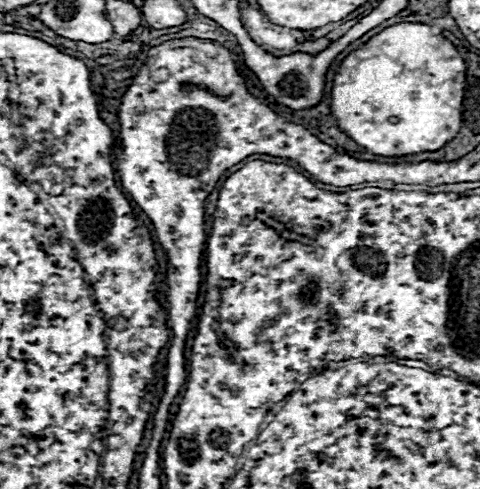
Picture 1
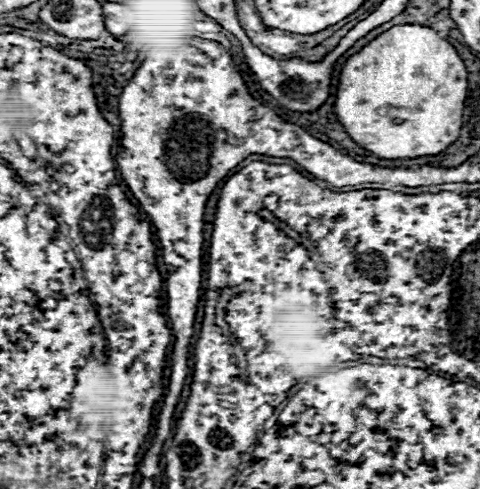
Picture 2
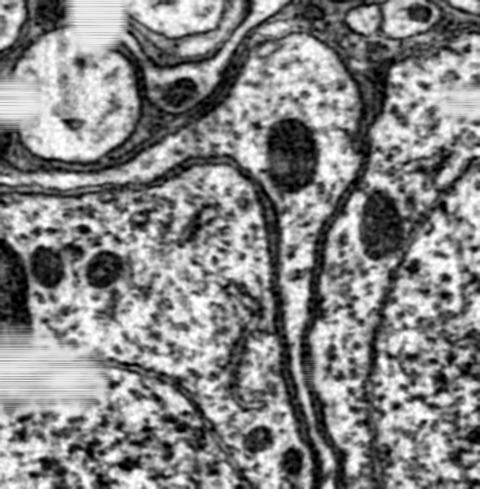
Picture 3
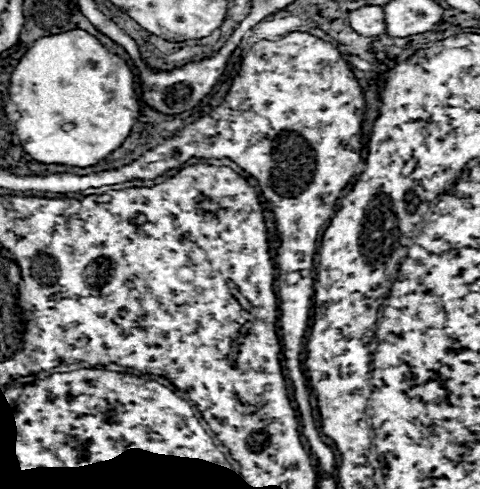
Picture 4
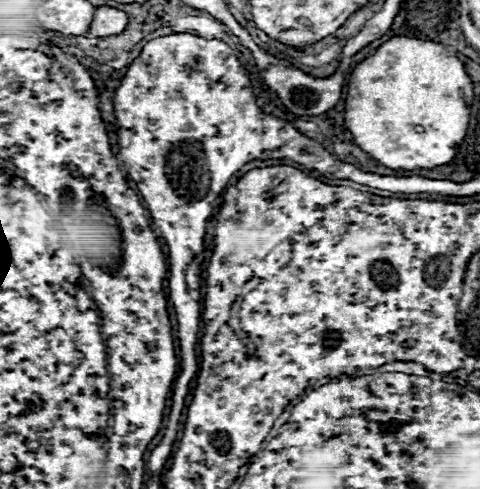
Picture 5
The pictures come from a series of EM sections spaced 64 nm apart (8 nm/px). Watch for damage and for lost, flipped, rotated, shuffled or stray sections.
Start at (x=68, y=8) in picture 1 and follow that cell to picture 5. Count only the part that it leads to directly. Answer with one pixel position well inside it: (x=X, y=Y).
(x=70, y=15)

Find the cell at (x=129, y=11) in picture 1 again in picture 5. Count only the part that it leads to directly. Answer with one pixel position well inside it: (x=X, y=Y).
(x=108, y=22)

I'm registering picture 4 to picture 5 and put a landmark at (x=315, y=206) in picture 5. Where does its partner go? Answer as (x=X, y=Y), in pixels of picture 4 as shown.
(x=164, y=206)

